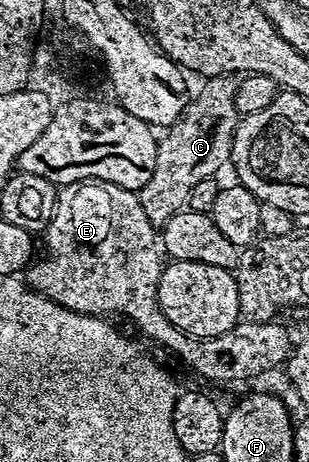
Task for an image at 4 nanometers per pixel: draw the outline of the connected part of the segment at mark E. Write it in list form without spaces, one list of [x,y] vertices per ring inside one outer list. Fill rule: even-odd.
[[[79,178],[76,182],[65,183],[58,190],[54,215],[46,225],[44,237],[46,255],[42,259],[39,257],[31,261],[24,274],[24,281],[30,289],[54,299],[56,304],[75,310],[78,314],[119,314],[120,317],[127,318],[144,337],[159,342],[166,350],[171,350],[192,373],[199,374],[206,382],[242,382],[245,378],[254,378],[273,366],[281,367],[292,349],[292,338],[286,335],[285,328],[278,320],[242,320],[228,332],[220,332],[220,336],[194,338],[177,330],[166,319],[164,312],[158,307],[158,280],[162,275],[163,263],[158,262],[158,254],[154,251],[156,228],[148,220],[135,191],[125,190],[99,178]]]

